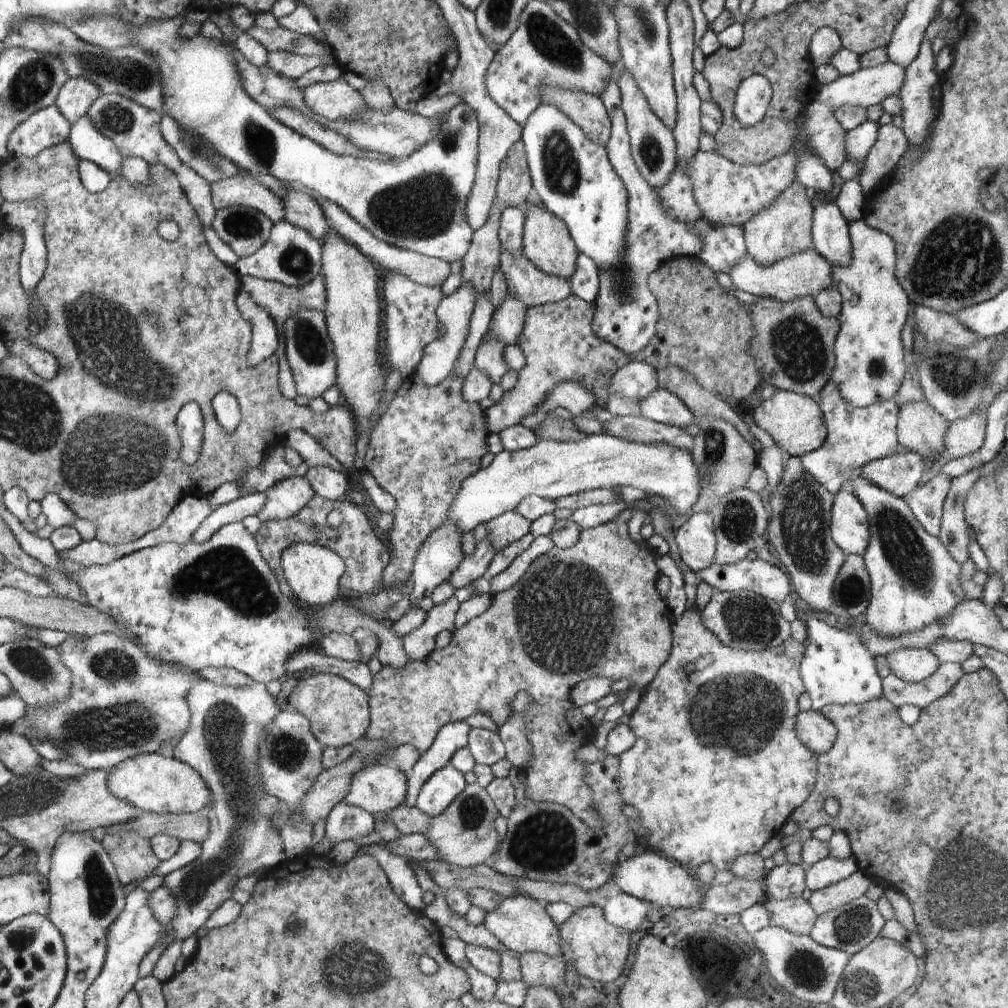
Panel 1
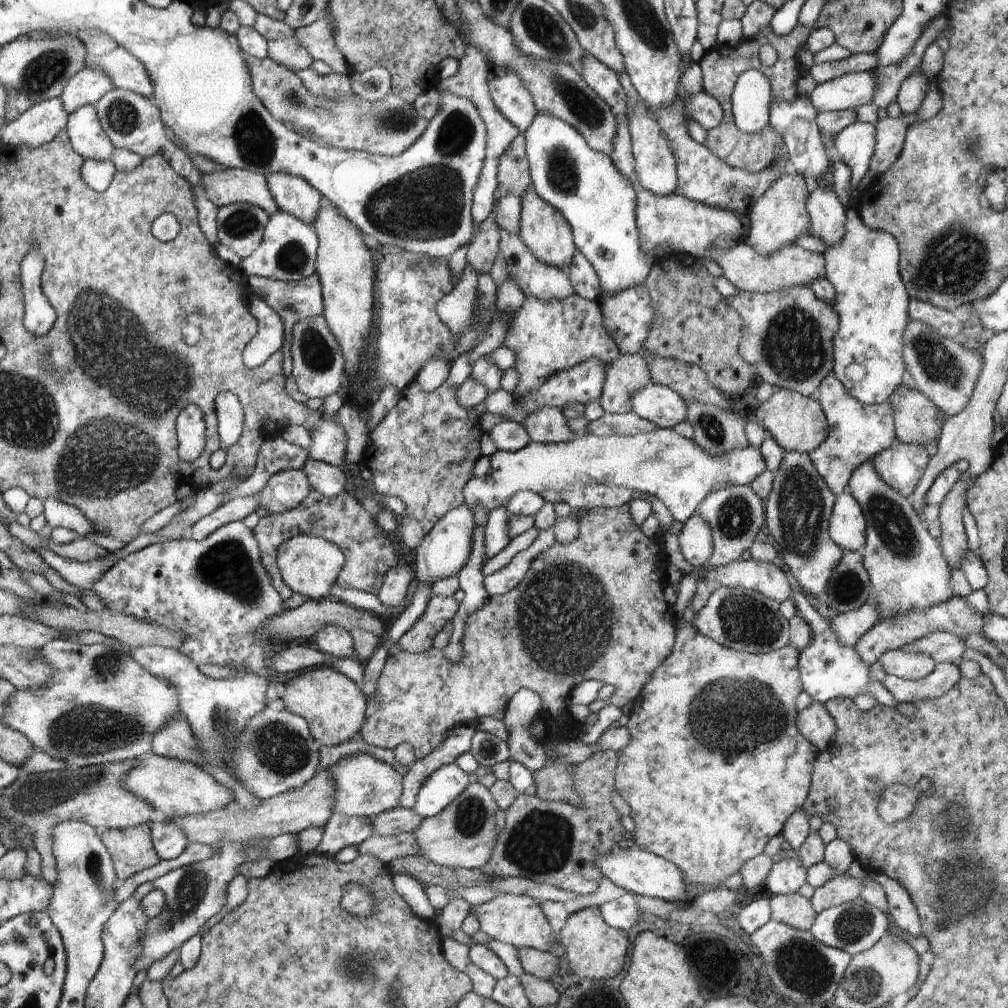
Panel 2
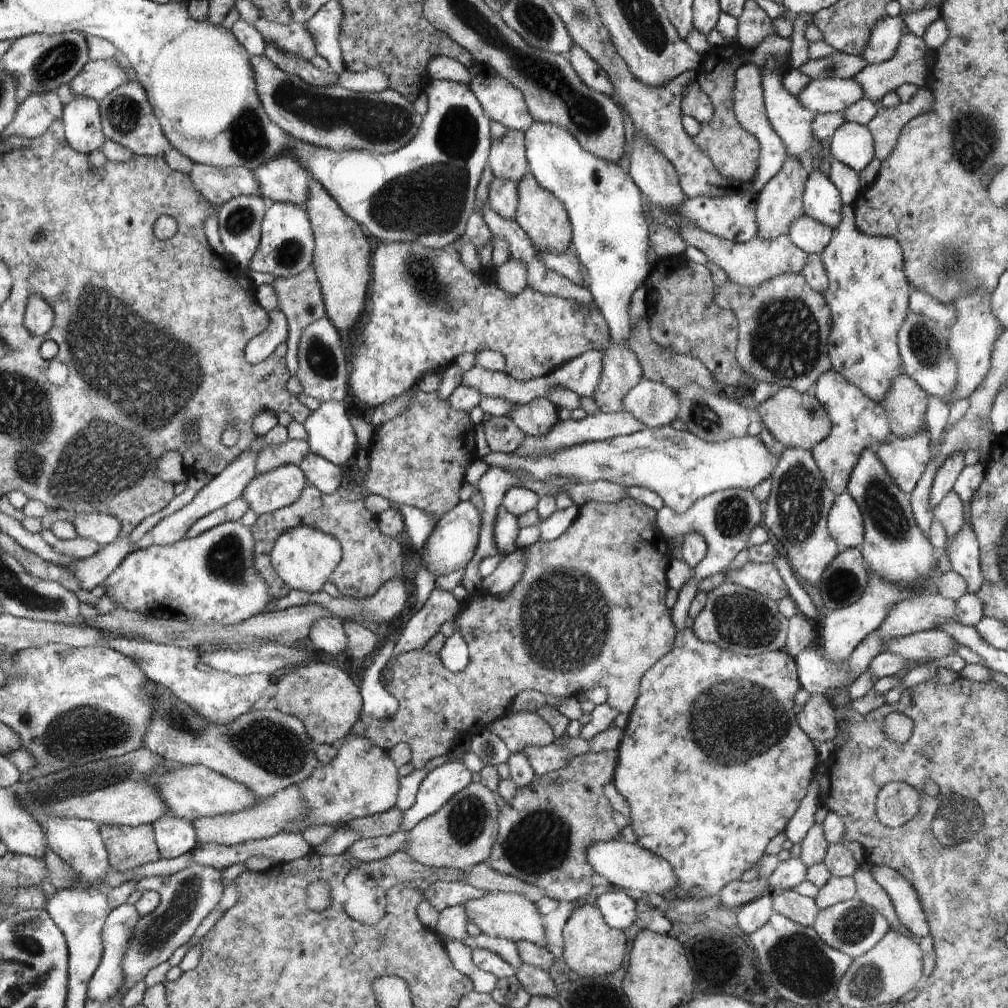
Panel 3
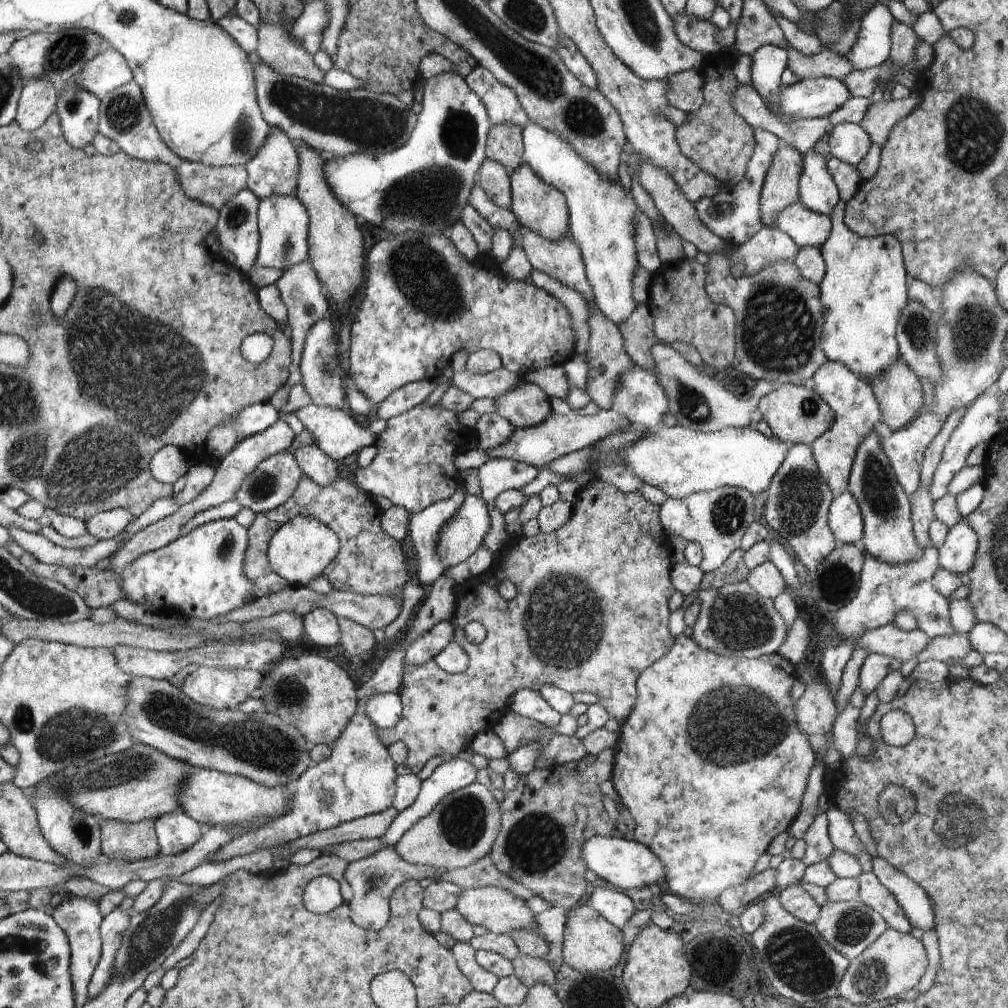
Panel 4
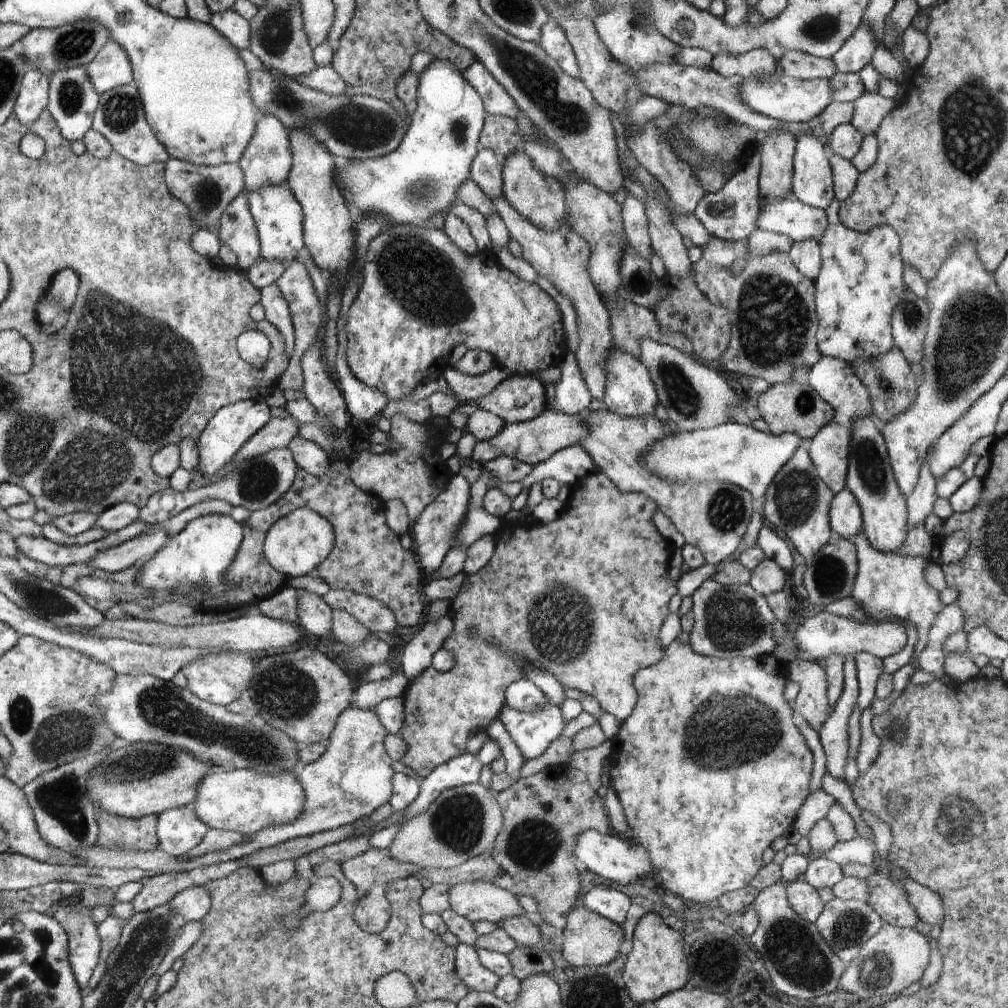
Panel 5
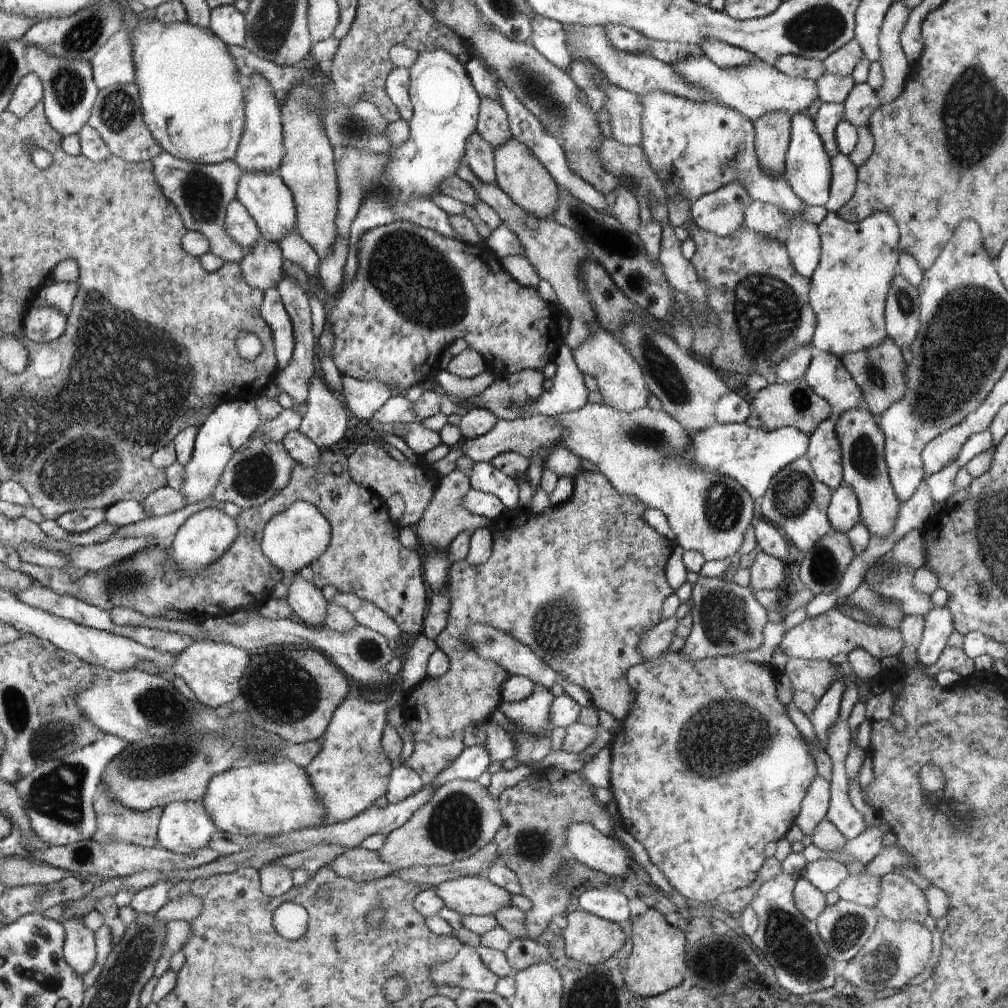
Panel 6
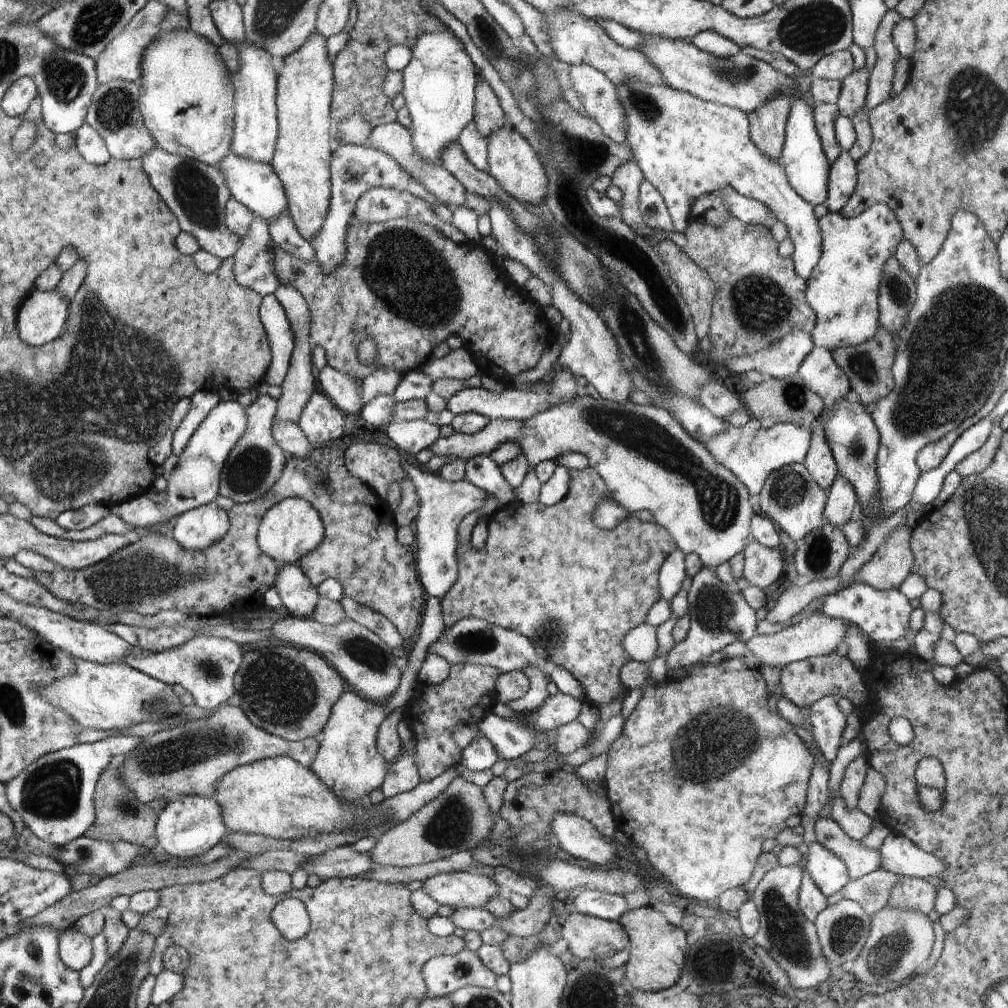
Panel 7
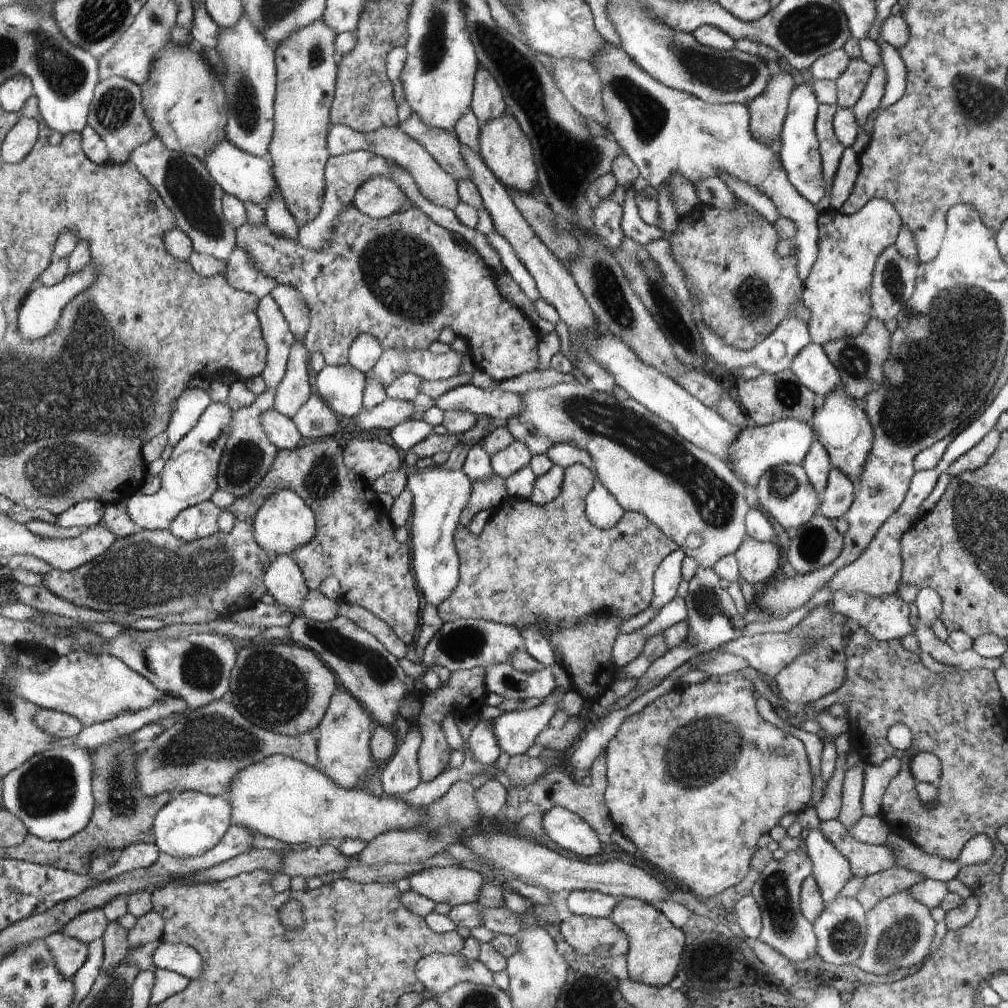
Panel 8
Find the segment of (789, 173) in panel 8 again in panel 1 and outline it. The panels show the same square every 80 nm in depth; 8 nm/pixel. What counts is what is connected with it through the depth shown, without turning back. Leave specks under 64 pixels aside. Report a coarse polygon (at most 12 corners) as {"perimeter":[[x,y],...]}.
{"perimeter":[[821,198],[812,210],[812,248],[830,267],[850,262],[848,220]]}

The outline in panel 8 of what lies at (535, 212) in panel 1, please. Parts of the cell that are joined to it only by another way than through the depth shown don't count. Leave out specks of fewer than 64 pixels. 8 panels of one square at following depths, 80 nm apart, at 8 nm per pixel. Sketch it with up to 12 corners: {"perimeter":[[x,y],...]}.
{"perimeter":[[509,114],[481,126],[479,154],[507,188],[537,186],[529,138]]}

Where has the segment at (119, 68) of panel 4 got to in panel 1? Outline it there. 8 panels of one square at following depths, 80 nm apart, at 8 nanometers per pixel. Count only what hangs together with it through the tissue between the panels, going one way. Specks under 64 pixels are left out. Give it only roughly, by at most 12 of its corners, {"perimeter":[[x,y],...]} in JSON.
{"perimeter":[[70,78],[58,110],[72,125],[102,95],[88,78]]}

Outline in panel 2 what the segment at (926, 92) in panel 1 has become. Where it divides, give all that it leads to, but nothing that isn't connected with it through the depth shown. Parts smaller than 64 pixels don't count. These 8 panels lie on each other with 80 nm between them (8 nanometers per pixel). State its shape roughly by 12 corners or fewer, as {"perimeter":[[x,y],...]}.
{"perimeter":[[923,73],[907,77],[897,102],[906,127],[919,120],[912,113],[927,96],[932,80]]}

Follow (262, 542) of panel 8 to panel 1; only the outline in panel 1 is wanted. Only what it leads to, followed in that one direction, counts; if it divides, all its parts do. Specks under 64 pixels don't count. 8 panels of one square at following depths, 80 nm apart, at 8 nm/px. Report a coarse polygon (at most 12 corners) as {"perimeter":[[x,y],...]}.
{"perimeter":[[314,542],[281,555],[295,600],[327,606],[343,597],[344,560]]}

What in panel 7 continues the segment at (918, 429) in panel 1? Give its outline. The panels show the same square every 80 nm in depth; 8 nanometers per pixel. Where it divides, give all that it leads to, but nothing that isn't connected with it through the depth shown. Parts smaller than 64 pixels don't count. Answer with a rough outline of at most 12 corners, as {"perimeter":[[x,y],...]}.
{"perimeter":[[874,338],[830,352],[868,410],[895,385],[897,348]]}

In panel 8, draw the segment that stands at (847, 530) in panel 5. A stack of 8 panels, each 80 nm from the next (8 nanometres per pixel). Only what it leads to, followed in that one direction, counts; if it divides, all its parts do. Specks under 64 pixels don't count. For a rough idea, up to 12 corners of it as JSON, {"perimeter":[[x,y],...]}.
{"perimeter":[[831,466],[818,512],[845,516],[854,502],[854,482]]}

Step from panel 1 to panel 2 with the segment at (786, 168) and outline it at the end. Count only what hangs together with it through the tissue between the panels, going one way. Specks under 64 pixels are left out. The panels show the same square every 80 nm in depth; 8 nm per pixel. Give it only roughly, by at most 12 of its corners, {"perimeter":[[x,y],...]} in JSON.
{"perimeter":[[699,65],[681,76],[672,107],[649,114],[677,161],[676,194],[746,215],[785,174],[748,173],[688,134],[681,96],[704,92]]}

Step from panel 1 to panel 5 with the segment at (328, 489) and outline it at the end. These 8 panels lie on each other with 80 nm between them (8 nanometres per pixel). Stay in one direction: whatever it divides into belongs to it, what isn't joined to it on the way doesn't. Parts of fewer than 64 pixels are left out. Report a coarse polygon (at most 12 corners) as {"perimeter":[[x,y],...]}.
{"perimeter":[[296,436],[289,449],[299,468],[322,478],[331,455]]}

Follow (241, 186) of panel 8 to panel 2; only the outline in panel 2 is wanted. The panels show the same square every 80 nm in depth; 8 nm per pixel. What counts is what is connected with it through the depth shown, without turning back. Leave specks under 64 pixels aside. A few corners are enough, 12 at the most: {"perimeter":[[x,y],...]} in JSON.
{"perimeter":[[276,210],[256,251],[248,277],[304,280],[316,273],[310,224]]}

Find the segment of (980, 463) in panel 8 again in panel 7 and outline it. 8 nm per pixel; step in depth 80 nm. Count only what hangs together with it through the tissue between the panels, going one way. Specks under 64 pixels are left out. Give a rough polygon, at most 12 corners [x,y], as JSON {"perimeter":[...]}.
{"perimeter":[[994,421],[984,446],[955,468],[963,477],[986,470],[1004,430]]}

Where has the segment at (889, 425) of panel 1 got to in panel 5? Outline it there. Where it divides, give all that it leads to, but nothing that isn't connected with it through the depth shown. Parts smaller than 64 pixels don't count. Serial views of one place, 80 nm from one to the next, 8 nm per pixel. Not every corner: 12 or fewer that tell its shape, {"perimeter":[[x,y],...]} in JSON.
{"perimeter":[[821,356],[808,384],[832,422],[806,449],[836,494],[846,486],[854,422],[873,413],[850,364]]}

